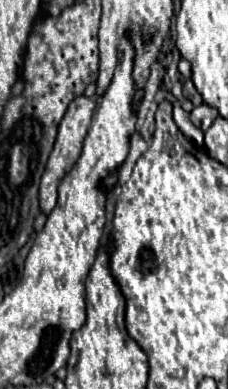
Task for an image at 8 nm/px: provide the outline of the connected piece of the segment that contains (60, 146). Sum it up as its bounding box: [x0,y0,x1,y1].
[40,96,96,214]

